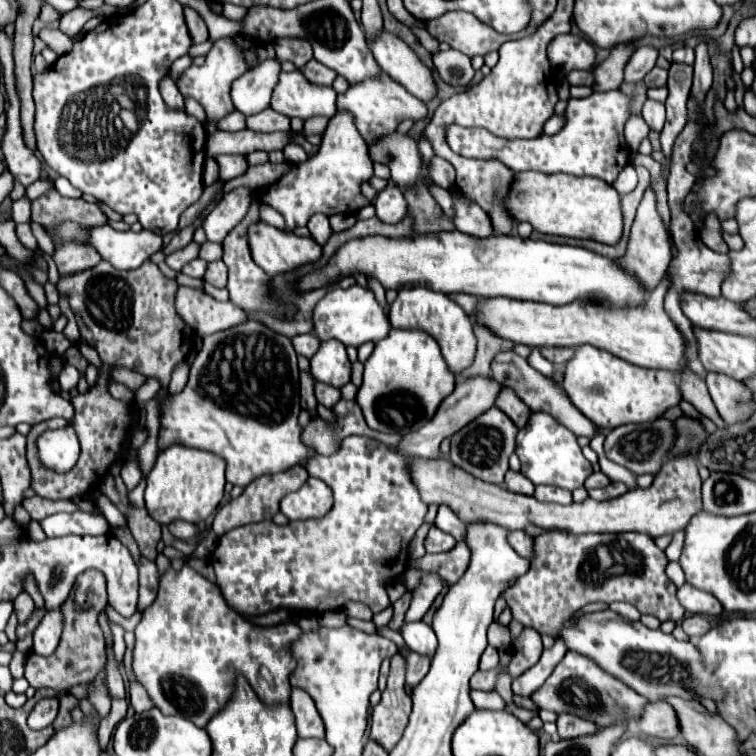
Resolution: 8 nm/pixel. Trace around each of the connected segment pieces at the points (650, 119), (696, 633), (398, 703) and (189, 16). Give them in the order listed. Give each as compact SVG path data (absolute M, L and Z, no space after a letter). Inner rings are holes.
M647 100L643 106L643 120L647 122L647 126L655 132L663 130L665 124L665 106L661 102L655 100Z
M689 614L685 620L683 620L683 630L689 638L699 638L703 636L705 632L709 632L711 628L711 622L703 616L703 614Z
M395 654L391 658L387 686L381 692L381 700L371 714L369 740L383 746L387 752L395 748L411 712L411 700L409 694L405 692L405 670L407 670L405 658L401 658L401 654Z
M185 8L185 22L187 22L189 34L193 38L193 44L201 44L201 42L205 42L209 38L203 18L193 8Z

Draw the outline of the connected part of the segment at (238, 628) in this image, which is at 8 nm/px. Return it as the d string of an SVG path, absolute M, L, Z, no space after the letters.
M183 566L179 572L173 570L173 568L169 568L169 570L161 576L159 594L157 594L155 602L153 602L149 608L143 610L143 618L141 618L141 622L139 622L137 628L135 628L135 638L137 638L137 640L135 640L135 650L133 650L133 672L135 672L135 676L139 678L139 682L147 688L151 700L155 702L155 706L157 706L161 712L171 714L171 716L183 716L183 718L191 720L193 724L205 728L207 720L211 720L213 714L215 714L217 710L221 710L221 706L229 700L229 696L231 696L231 692L233 692L233 680L235 680L237 674L243 674L243 676L249 680L251 688L257 692L257 696L259 696L265 704L267 704L267 702L269 702L269 704L273 704L273 702L287 702L287 700L289 700L289 688L291 688L291 686L289 686L289 674L293 672L293 668L295 668L295 664L297 664L297 660L295 660L295 656L293 656L293 644L295 644L295 640L299 640L301 636L303 636L303 630L301 630L297 624L293 624L293 622L277 624L277 626L259 626L259 624L253 624L253 622L245 620L243 616L239 616L237 612L233 612L233 610L225 604L225 600L223 600L223 596L221 596L221 590L217 588L217 584L213 584L211 580L207 580L205 576L201 576L199 572L195 572L191 566Z

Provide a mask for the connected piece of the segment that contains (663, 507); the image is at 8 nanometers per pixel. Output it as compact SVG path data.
M413 460L411 464L413 482L417 484L421 498L427 504L447 504L461 522L465 520L497 520L509 530L525 530L531 536L539 536L545 530L565 530L573 534L587 532L641 532L651 538L673 536L679 530L685 530L689 520L703 512L701 500L701 478L697 474L697 460L667 460L661 470L655 474L655 480L649 488L635 488L623 496L611 498L607 502L597 502L587 498L585 502L561 506L545 504L533 496L521 496L509 490L503 490L497 484L489 484L469 476L465 470L453 466L449 460Z

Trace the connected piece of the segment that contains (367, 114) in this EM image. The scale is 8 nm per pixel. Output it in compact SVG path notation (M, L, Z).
M379 72L377 76L365 78L359 84L351 84L347 92L337 96L337 108L349 108L349 112L357 118L357 130L369 142L369 136L377 136L377 132L389 132L397 120L419 120L427 114L427 108L421 100L417 100L413 94L409 94L401 84L397 84L387 72Z

